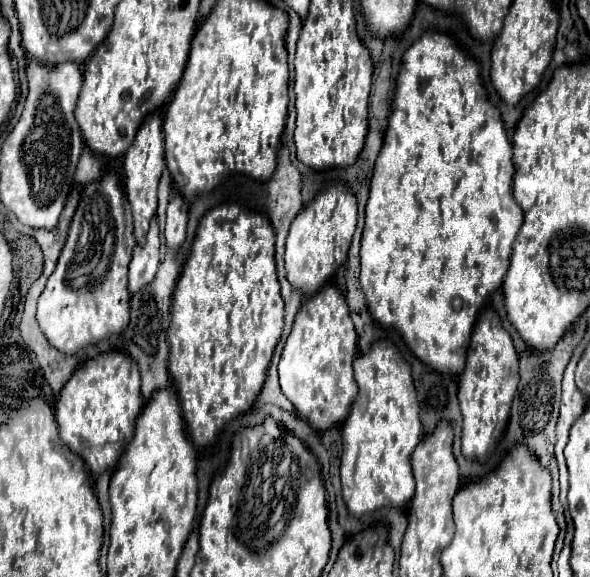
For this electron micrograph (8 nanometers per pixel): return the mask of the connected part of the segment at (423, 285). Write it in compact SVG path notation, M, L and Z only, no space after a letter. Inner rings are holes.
M425 32L405 52L395 80L393 110L371 178L359 280L371 316L397 328L411 352L437 372L463 372L477 314L507 274L511 246L523 224L523 212L511 194L513 176L511 142L481 84L479 64L469 60L451 36ZM455 296L463 300L461 312L451 308Z

